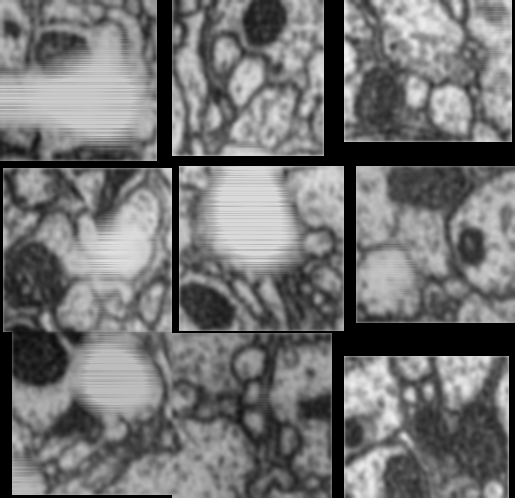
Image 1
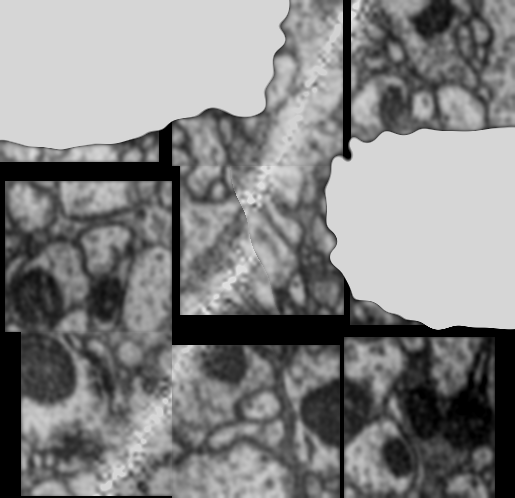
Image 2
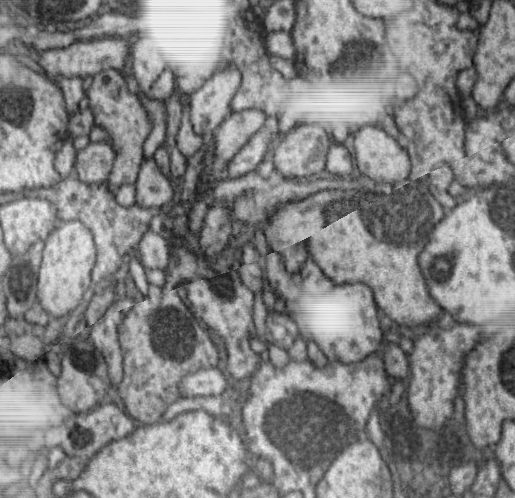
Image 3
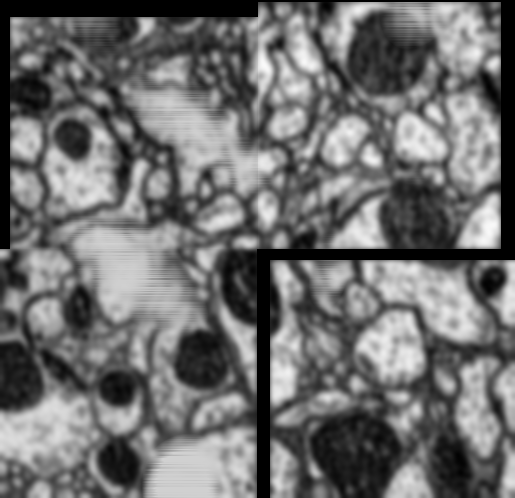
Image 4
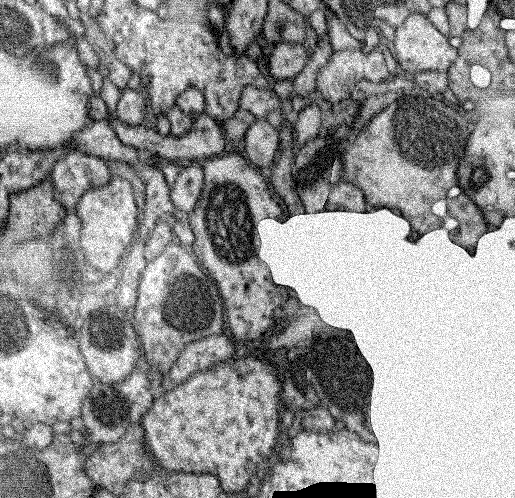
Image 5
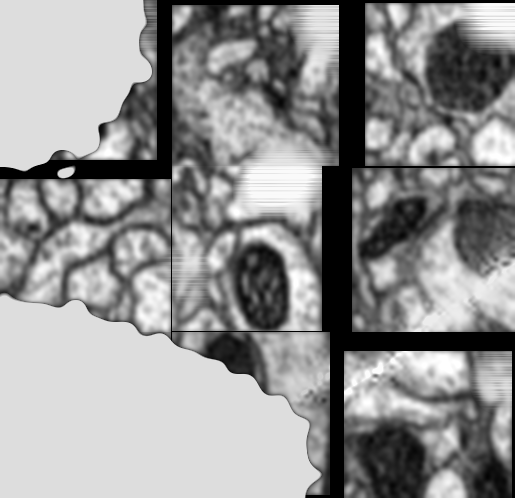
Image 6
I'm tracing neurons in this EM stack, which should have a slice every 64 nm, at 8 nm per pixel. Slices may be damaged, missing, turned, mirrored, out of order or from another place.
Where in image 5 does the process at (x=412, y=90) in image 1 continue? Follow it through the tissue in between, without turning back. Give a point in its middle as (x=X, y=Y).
(x=373, y=67)

